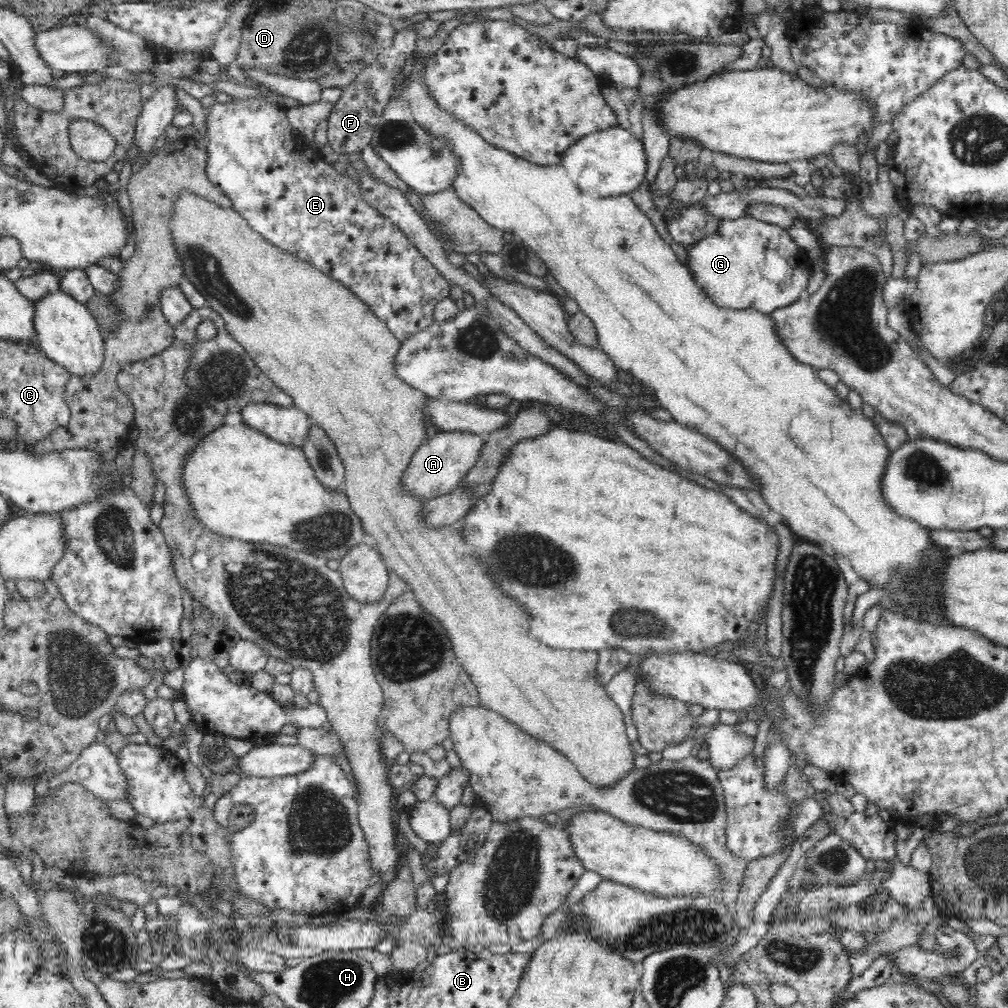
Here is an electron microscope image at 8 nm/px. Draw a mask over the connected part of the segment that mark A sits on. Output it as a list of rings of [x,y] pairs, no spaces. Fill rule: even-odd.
[[[439,431],[431,433],[426,441],[415,450],[410,464],[402,472],[402,478],[400,478],[402,493],[408,493],[408,495],[426,502],[454,491],[462,480],[462,476],[466,476],[470,468],[478,462],[484,442],[485,437],[477,435],[475,432]]]

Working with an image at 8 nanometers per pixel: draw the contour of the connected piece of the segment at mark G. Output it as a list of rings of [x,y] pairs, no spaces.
[[[748,215],[734,220],[720,221],[717,228],[702,240],[685,247],[688,254],[687,268],[708,300],[727,309],[754,309],[764,314],[788,306],[805,296],[811,270],[807,253],[790,238],[788,231],[777,224],[768,224]]]

